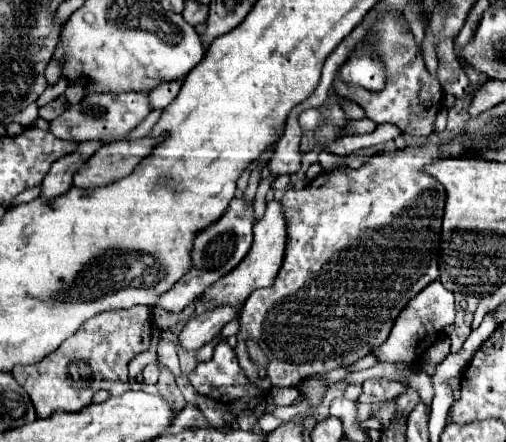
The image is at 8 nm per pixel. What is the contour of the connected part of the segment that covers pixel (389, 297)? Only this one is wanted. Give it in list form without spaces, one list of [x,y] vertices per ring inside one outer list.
[[[422,145],[422,147],[406,147],[394,153],[382,153],[382,155],[374,155],[368,163],[364,163],[360,169],[348,169],[348,167],[338,167],[332,169],[328,173],[318,175],[314,181],[310,181],[304,189],[296,191],[296,189],[288,189],[282,199],[282,211],[284,211],[284,219],[288,225],[288,245],[286,245],[286,253],[284,253],[284,263],[282,269],[274,281],[272,287],[268,289],[256,289],[246,303],[240,309],[240,331],[238,331],[238,345],[236,345],[236,355],[240,361],[240,367],[246,371],[248,379],[256,381],[258,379],[258,365],[250,359],[248,355],[248,347],[246,343],[250,339],[254,339],[262,351],[266,353],[268,365],[272,365],[272,385],[298,385],[302,379],[310,377],[312,373],[322,373],[322,371],[330,371],[330,369],[340,369],[346,367],[362,357],[366,357],[374,347],[382,345],[392,329],[394,319],[398,317],[398,313],[406,307],[406,303],[410,299],[414,299],[428,283],[438,279],[438,243],[440,243],[440,227],[442,227],[442,215],[444,215],[444,189],[440,187],[440,183],[436,179],[432,179],[430,175],[422,173],[422,167],[426,163],[438,161],[442,157],[456,157],[462,155],[466,149],[462,145]]]

